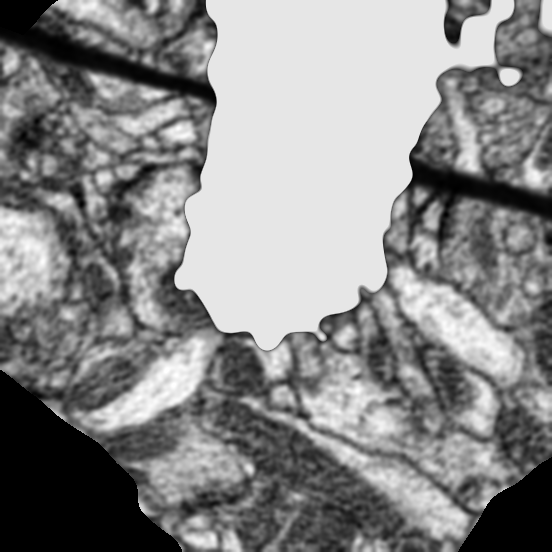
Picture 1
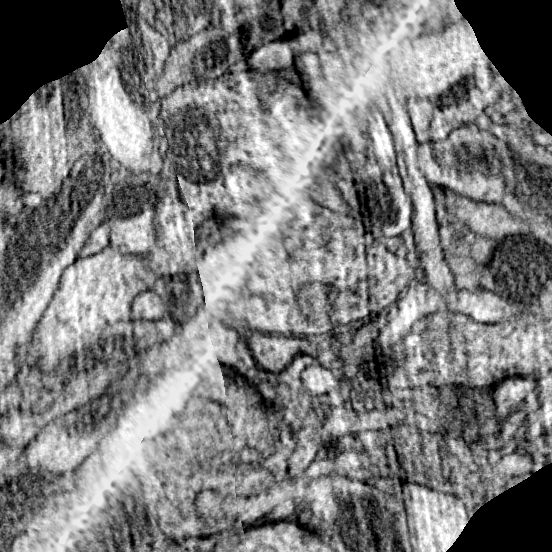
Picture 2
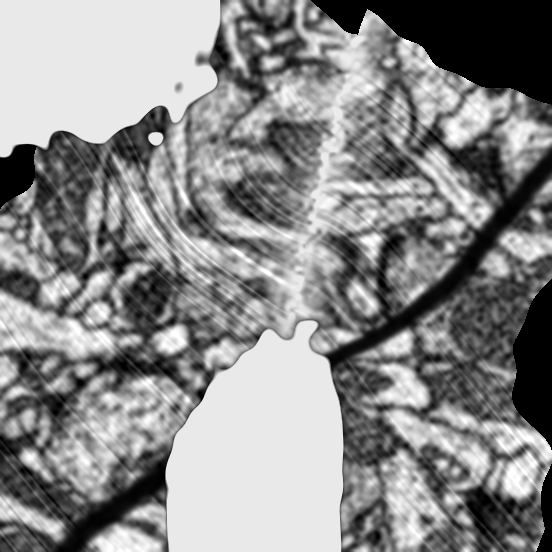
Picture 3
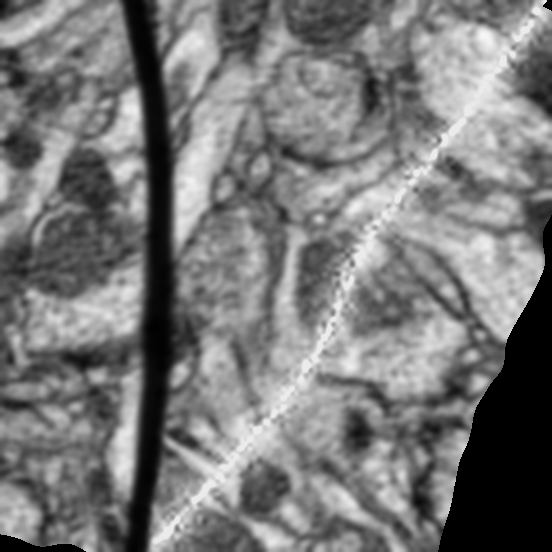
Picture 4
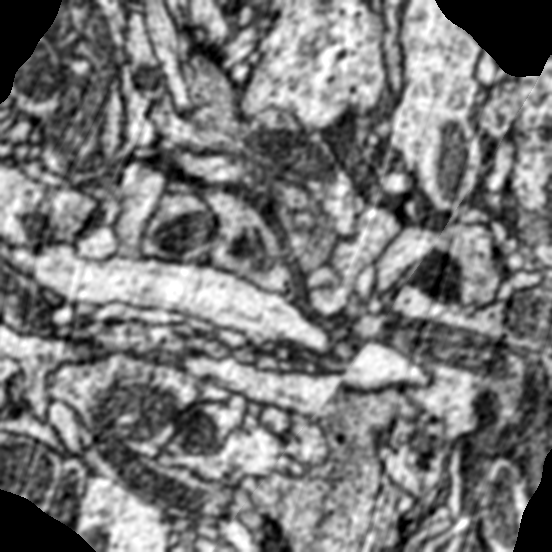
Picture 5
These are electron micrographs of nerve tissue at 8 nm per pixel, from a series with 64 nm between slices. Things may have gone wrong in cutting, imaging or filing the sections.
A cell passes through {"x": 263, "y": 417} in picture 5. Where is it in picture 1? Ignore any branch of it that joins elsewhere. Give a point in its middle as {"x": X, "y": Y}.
{"x": 346, "y": 336}

